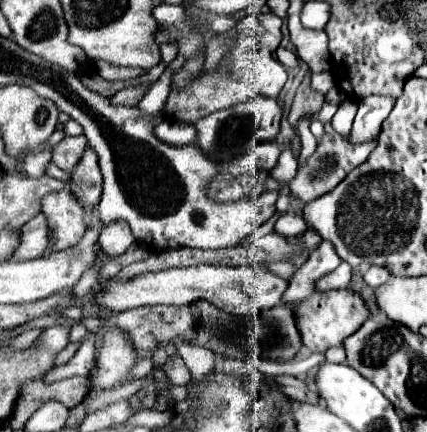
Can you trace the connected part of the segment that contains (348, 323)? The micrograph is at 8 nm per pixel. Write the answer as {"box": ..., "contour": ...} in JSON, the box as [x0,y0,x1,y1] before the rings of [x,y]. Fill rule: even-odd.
{"box":[295,289,369,351],"contour":[[[331,289],[331,291],[315,291],[309,299],[301,301],[295,309],[295,325],[301,335],[301,343],[311,351],[327,351],[333,345],[341,345],[349,333],[355,333],[363,321],[369,317],[361,297],[351,289]]]}

